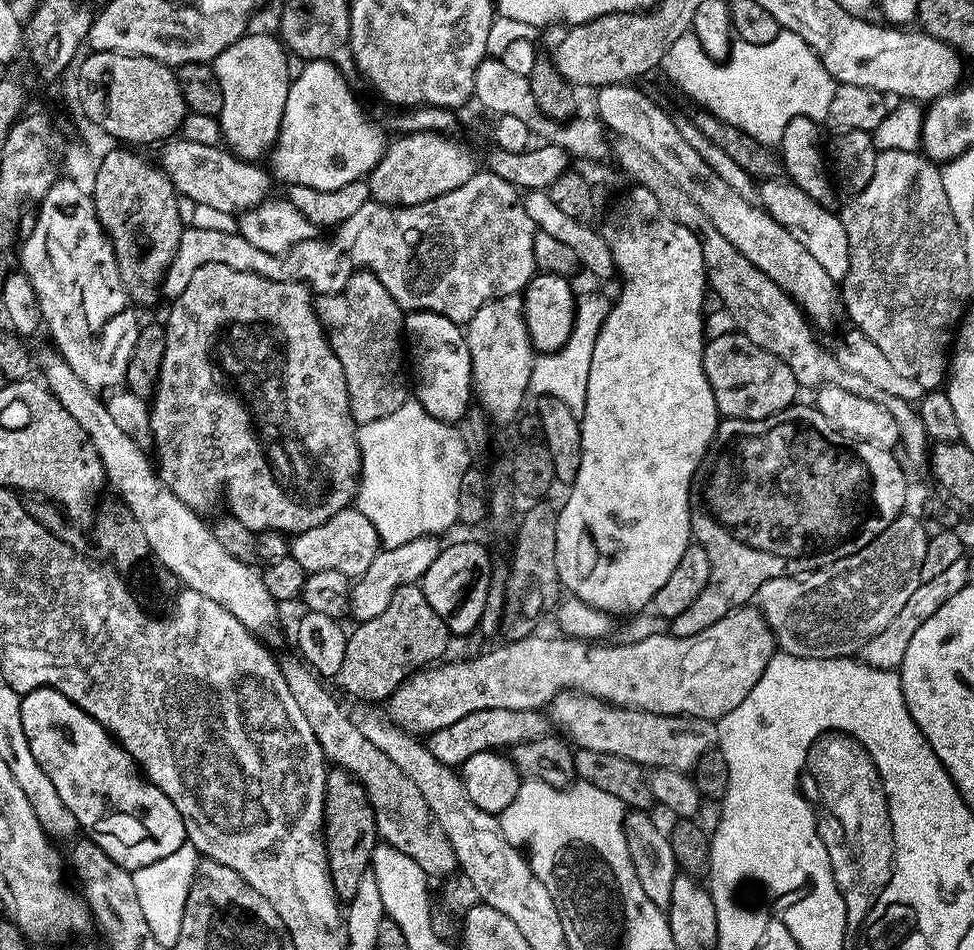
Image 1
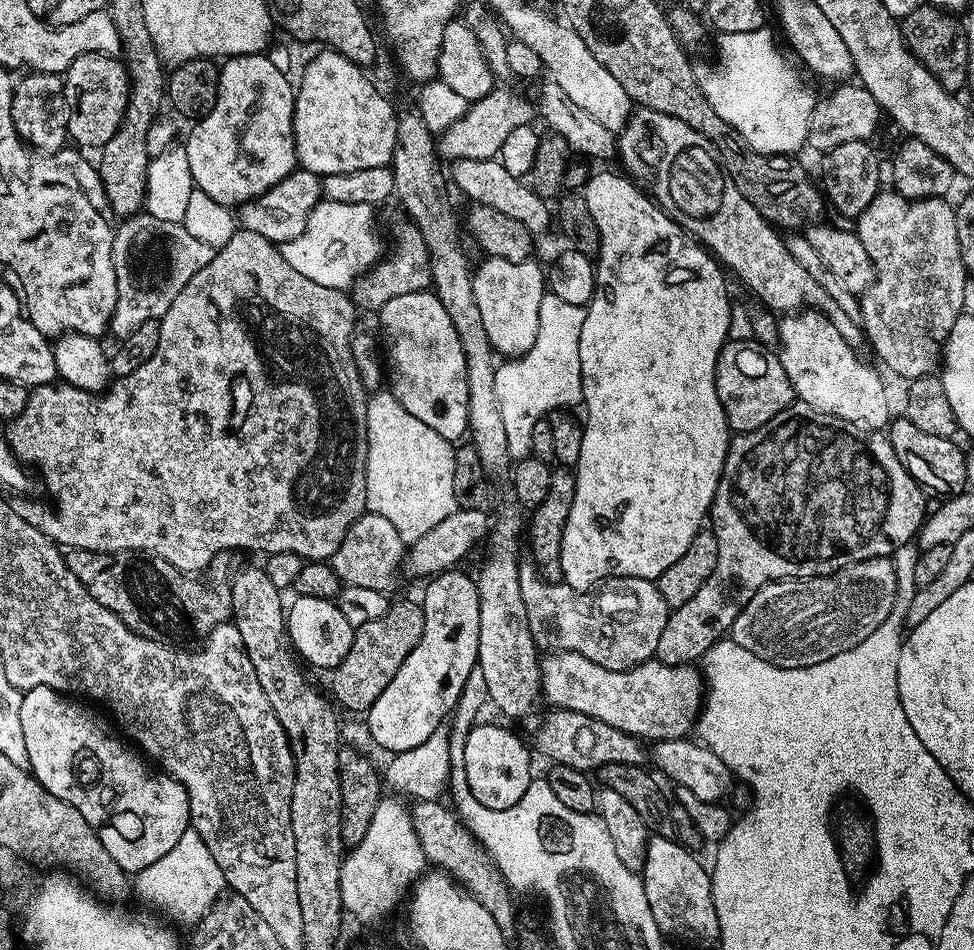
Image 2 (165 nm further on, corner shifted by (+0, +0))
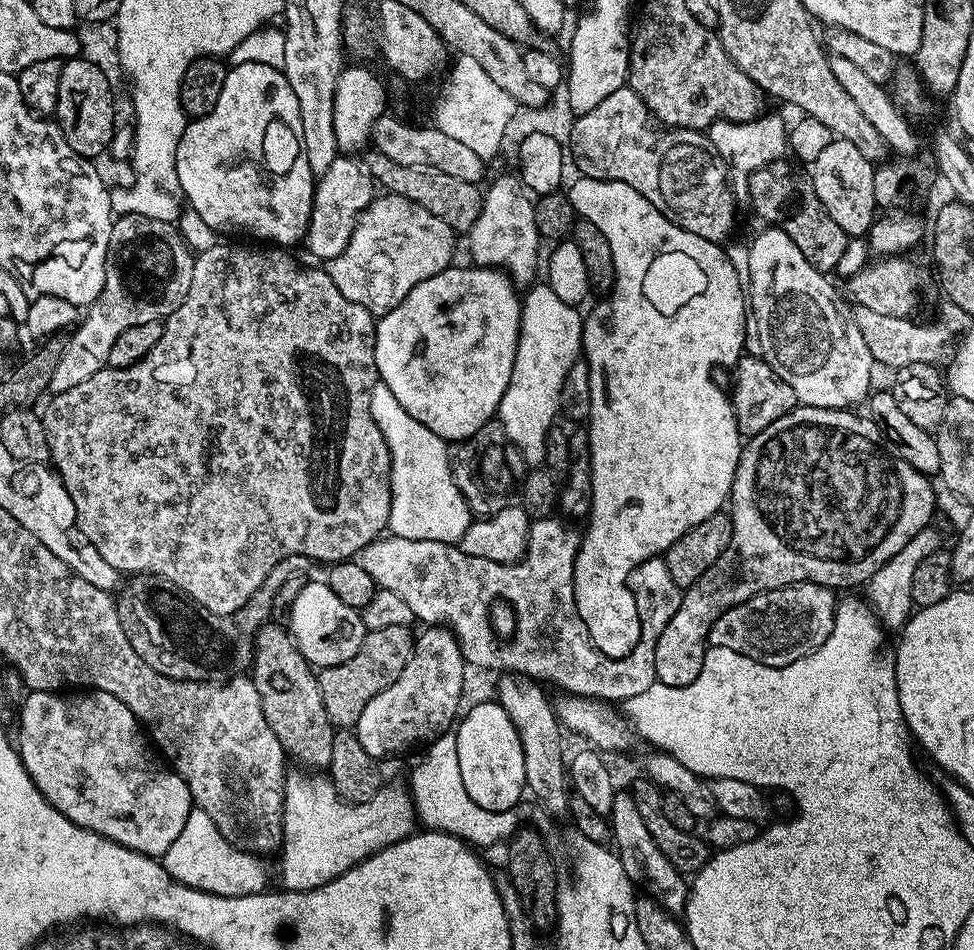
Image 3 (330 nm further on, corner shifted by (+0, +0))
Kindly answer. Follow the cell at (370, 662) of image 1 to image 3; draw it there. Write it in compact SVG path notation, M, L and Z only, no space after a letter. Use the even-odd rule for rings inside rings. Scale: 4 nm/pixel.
M386 626L383 630L365 631L362 646L358 646L358 654L354 654L354 658L338 666L319 669L322 702L337 729L348 730L356 725L370 698L378 698L378 694L396 681L402 670L406 670L406 662L410 662L412 657L412 631L409 626Z

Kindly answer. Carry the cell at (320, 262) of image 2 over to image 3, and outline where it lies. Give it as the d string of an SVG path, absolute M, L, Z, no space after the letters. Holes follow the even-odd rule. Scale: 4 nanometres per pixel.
M380 194L360 215L346 250L327 261L328 277L350 298L373 314L389 312L426 278L434 278L453 263L457 233L409 198Z

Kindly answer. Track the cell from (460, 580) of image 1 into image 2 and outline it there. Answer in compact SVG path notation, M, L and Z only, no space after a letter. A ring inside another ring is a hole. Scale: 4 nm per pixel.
M460 571L439 572L425 583L422 638L366 713L373 742L388 754L414 750L438 731L455 713L466 678L478 666L478 590L475 579Z

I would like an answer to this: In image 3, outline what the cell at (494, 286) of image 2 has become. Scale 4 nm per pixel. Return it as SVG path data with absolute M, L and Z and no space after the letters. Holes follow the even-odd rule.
M515 175L500 176L483 193L477 220L466 233L471 263L482 268L499 268L508 273L512 283L528 286L537 279L536 263L541 263L542 237L536 225L536 206Z

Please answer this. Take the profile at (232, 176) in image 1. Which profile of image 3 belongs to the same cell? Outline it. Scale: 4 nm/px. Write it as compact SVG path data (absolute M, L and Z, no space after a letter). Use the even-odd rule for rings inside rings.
M337 154L334 162L330 162L330 170L319 176L314 184L312 217L308 219L306 233L310 255L317 256L320 262L327 262L338 258L338 254L346 250L346 242L350 242L350 234L354 234L360 215L374 199L372 188L374 180L359 159L348 154Z

